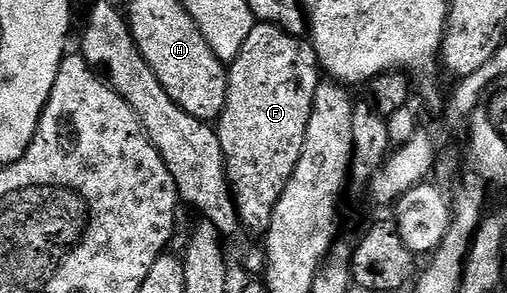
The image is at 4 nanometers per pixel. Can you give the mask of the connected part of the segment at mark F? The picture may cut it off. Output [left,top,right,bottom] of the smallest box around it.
[215,23,322,234]

